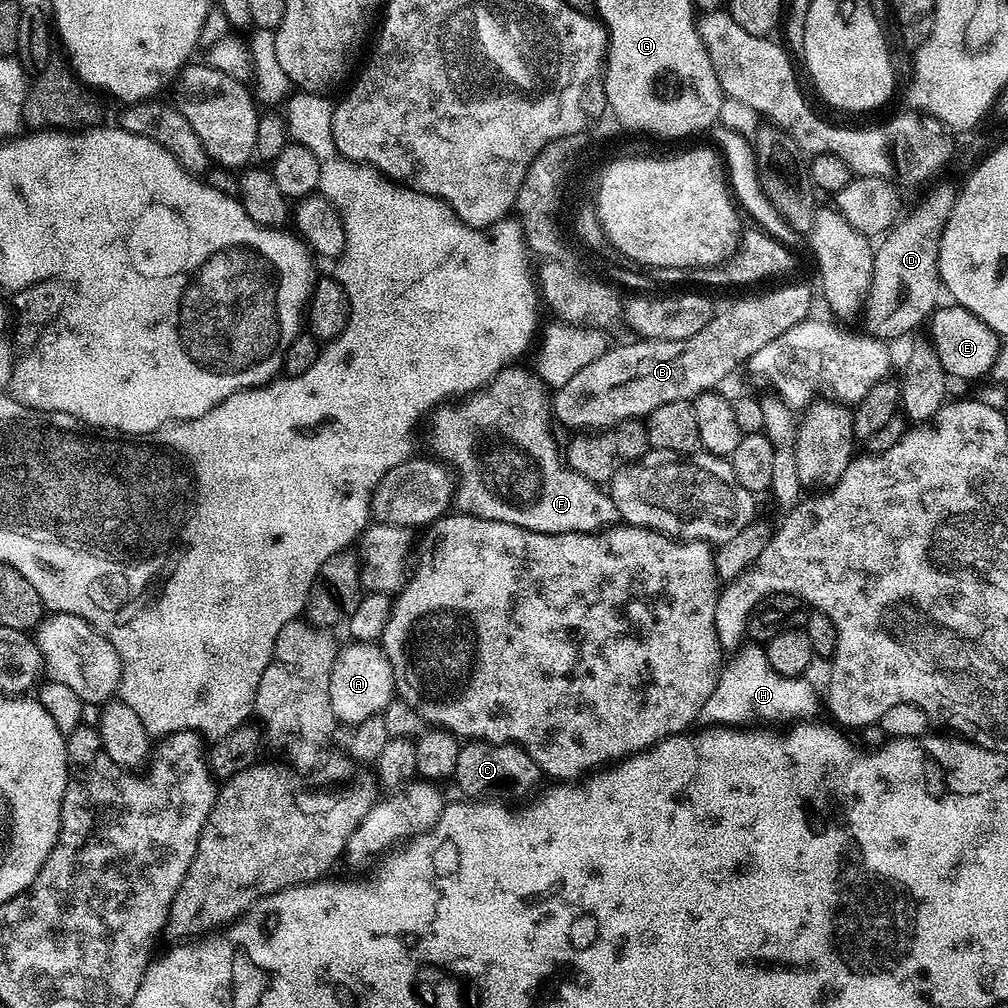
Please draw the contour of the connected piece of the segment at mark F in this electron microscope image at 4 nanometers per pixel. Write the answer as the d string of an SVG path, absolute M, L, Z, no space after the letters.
M509 366L501 369L499 373L489 380L482 388L475 392L469 392L463 398L455 402L444 402L433 408L430 412L432 425L428 428L428 440L432 443L431 455L437 461L443 462L449 469L454 470L454 508L457 513L465 516L477 516L494 522L510 522L514 526L522 526L531 532L545 532L546 534L562 534L563 532L602 532L611 528L620 520L618 506L614 506L611 495L601 485L596 484L590 478L582 478L582 474L572 471L566 463L562 444L556 441L552 433L554 420L550 415L550 392L543 380L536 375L535 371L520 366Z

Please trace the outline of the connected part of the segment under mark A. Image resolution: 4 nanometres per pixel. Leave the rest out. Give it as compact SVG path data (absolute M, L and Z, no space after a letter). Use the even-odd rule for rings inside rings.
M348 642L348 645L341 647L336 654L334 670L330 670L330 706L334 710L337 721L341 725L350 724L357 726L364 719L371 716L378 716L394 699L394 674L390 662L386 658L383 647L376 642Z

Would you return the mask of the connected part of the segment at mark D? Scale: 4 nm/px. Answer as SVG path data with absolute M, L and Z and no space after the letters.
M940 184L937 188L930 189L921 198L920 205L909 216L907 213L875 245L872 281L862 305L863 331L867 335L874 336L877 340L893 342L899 336L914 331L936 311L941 303L940 296L942 297L940 267L936 264L940 257L940 239L954 210L957 195L957 185Z

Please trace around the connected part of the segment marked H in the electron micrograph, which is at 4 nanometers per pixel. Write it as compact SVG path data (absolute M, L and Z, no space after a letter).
M748 642L743 646L735 649L732 661L725 663L720 670L720 681L714 686L714 694L710 694L710 698L706 698L706 706L702 706L700 711L699 723L704 726L752 726L757 722L772 722L768 720L788 720L787 722L804 722L816 712L816 688L808 681L808 678L801 678L799 676L783 676L778 674L778 670L774 670L774 666L770 666L770 658L766 658L763 647L756 642Z

